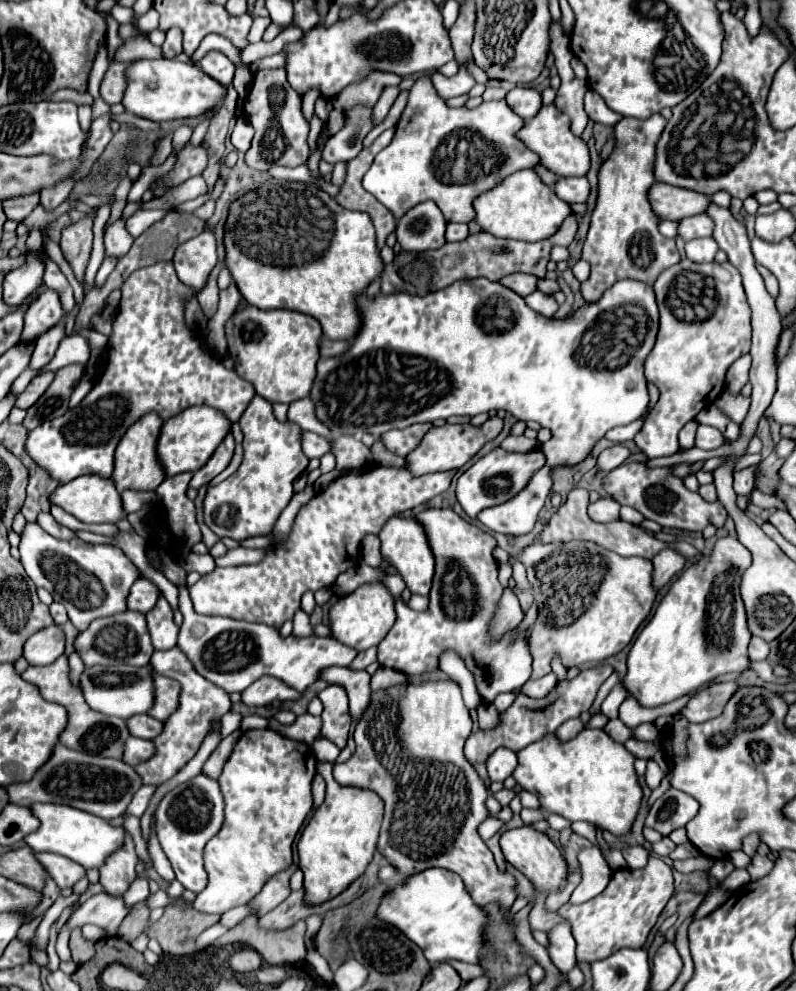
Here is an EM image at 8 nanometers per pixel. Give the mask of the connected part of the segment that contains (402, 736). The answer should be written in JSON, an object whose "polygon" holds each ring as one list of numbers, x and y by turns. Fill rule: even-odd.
{"polygon":[[455,681,405,683,385,691,375,691,369,709,355,727,357,751,349,761,333,765,333,777,339,785,371,789,381,797,385,811,377,851,399,871,401,883,429,867,443,867,461,875,469,893,475,895,477,905,485,907,491,901,499,901,503,907,511,907,517,897,515,879,507,873,499,873,493,853,477,831,479,825,489,817,485,807,489,793,477,771,463,755,463,745,471,733,471,725,473,721,469,717,469,709,465,707,461,689],[375,743,387,743,387,763,379,759]]}

